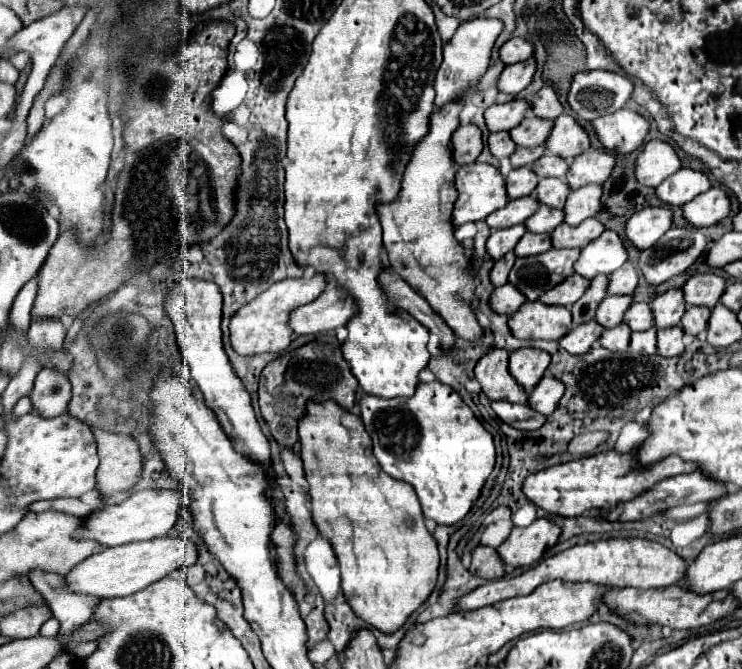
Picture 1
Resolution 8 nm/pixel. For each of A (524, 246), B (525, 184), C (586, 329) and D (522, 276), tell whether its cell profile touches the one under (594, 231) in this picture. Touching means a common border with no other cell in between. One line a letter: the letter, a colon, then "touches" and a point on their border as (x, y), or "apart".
A: touches (551, 240)
B: apart
C: apart
D: touches (567, 247)

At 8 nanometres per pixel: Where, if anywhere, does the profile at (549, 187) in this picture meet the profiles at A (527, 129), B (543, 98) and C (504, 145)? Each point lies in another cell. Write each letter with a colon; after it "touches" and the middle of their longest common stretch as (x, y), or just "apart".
A: apart
B: apart
C: apart

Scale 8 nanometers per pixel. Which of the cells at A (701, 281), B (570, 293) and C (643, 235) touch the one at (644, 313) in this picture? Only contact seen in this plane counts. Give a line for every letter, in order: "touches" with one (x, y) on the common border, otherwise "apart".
A: apart
B: apart
C: apart

